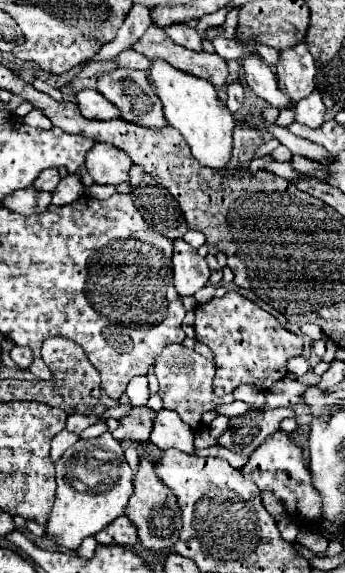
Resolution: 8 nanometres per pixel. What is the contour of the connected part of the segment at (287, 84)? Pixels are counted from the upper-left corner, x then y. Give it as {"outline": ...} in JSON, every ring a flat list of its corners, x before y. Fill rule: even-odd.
{"outline":[[299,42,293,48,279,50,277,78,283,92,291,94,293,102,299,102,315,90,316,64,305,42]]}

